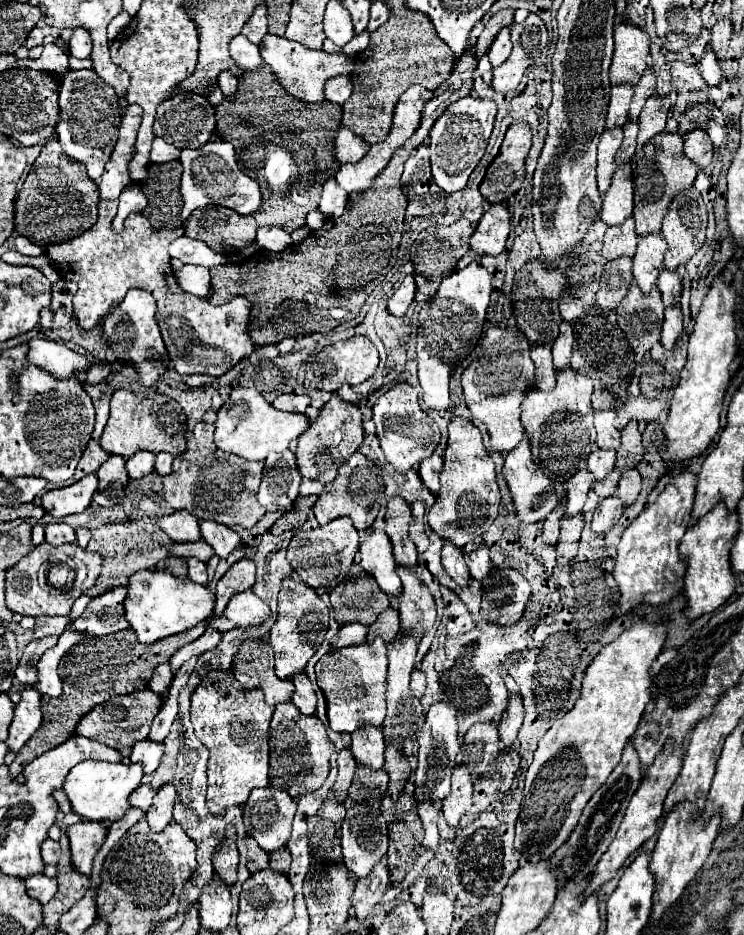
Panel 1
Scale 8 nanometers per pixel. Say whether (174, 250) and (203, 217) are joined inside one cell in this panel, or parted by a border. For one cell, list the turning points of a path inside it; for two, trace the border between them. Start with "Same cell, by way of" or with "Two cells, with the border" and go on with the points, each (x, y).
Two cells, with the border (184, 235), (188, 236), (188, 238), (202, 240), (202, 242), (212, 247), (216, 252), (229, 257)

